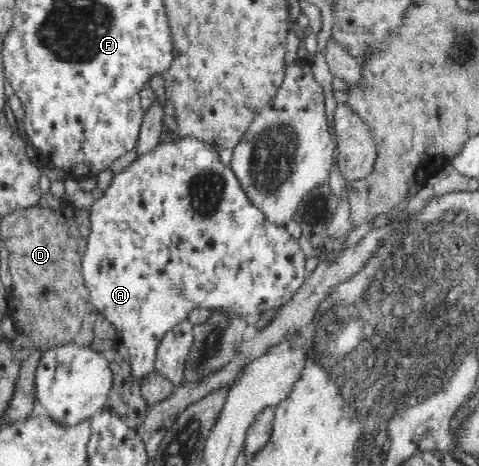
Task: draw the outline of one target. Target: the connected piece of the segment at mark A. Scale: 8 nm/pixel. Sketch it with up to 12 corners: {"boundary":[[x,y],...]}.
{"boundary":[[179,138],[113,175],[82,260],[132,379],[196,308],[306,281],[285,226]]}

